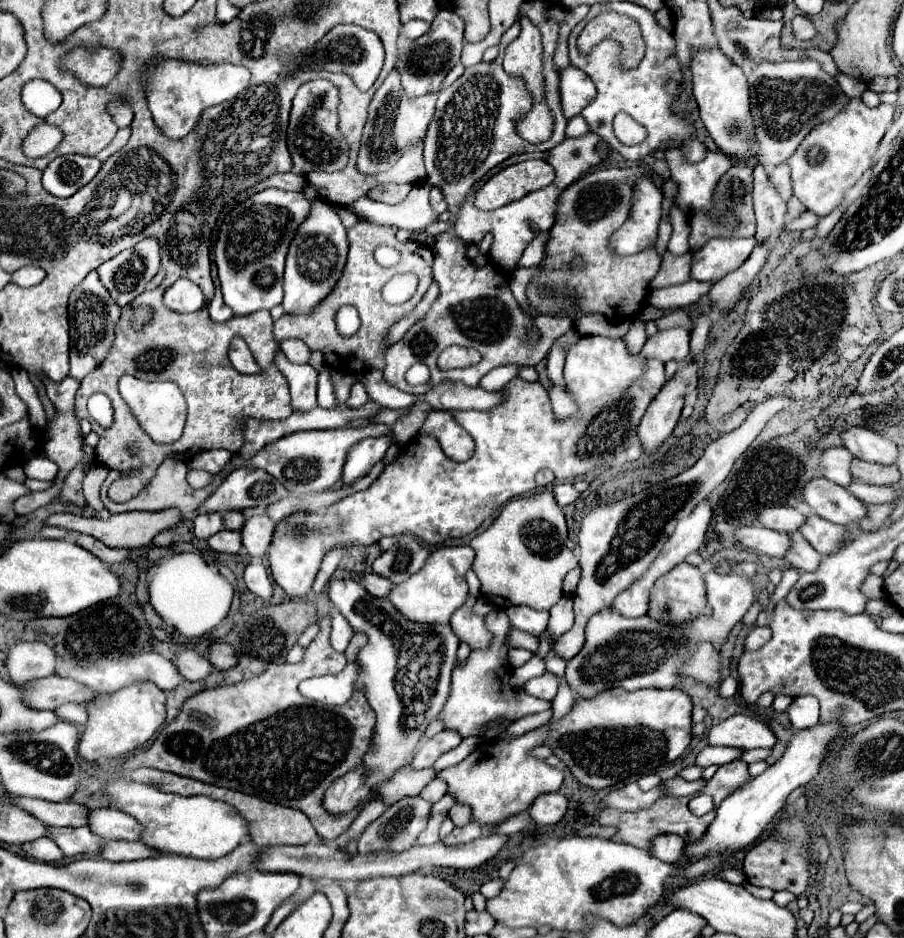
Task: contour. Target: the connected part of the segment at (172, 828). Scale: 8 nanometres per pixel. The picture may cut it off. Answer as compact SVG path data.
M114 780L108 782L106 792L112 796L112 804L134 816L142 826L142 842L180 856L192 858L222 858L230 854L244 838L250 838L248 822L232 808L232 804L214 800L208 796L178 796L178 794L164 794L148 784L138 784L134 780Z

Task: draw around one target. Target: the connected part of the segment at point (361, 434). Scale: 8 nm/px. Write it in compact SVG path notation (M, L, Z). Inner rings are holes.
M366 424L358 428L338 428L338 430L308 430L288 434L274 444L268 444L258 456L252 458L254 468L262 468L272 474L280 484L292 494L312 494L318 490L328 490L342 476L342 466L346 462L346 454L352 444L368 438L368 436L394 436L390 426L382 424Z

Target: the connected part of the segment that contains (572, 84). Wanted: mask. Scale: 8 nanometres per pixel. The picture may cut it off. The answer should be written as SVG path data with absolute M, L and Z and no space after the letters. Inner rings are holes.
M568 66L560 72L562 110L566 118L574 118L596 98L596 86L584 72L574 66Z

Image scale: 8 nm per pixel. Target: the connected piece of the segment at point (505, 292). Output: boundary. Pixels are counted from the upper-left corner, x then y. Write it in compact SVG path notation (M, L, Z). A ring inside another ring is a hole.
M450 232L438 234L436 282L440 284L440 296L430 308L430 312L426 314L426 318L414 324L400 342L388 348L384 380L408 394L424 394L446 380L466 382L470 388L474 388L478 386L480 378L488 374L492 368L498 368L504 364L536 366L540 360L544 360L554 340L564 336L568 330L572 330L574 320L568 316L530 318L514 300L510 290L510 280L502 276L508 276L508 272L500 270L500 266L494 264L490 256L478 248L478 244L468 244ZM532 328L540 332L540 338L536 344L530 344ZM452 344L476 348L482 354L482 362L462 370L446 370L446 372L438 370L436 360L440 352ZM416 362L424 362L430 368L430 382L424 386L410 386L404 380L406 370Z

